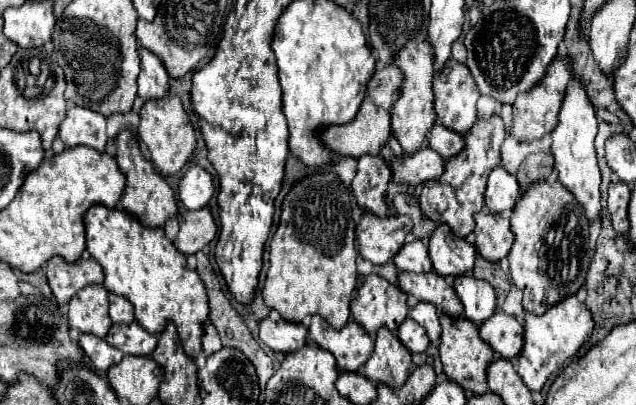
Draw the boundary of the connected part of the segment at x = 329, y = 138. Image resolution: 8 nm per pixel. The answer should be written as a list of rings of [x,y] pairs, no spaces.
[[[380,66],[366,90],[366,98],[356,114],[356,118],[352,122],[348,122],[346,126],[330,126],[322,132],[322,142],[326,146],[332,146],[332,150],[336,150],[342,156],[352,156],[352,158],[360,158],[364,154],[372,154],[376,156],[380,152],[380,148],[388,142],[390,138],[390,110],[394,104],[394,94],[400,92],[402,88],[402,70],[396,66]]]

